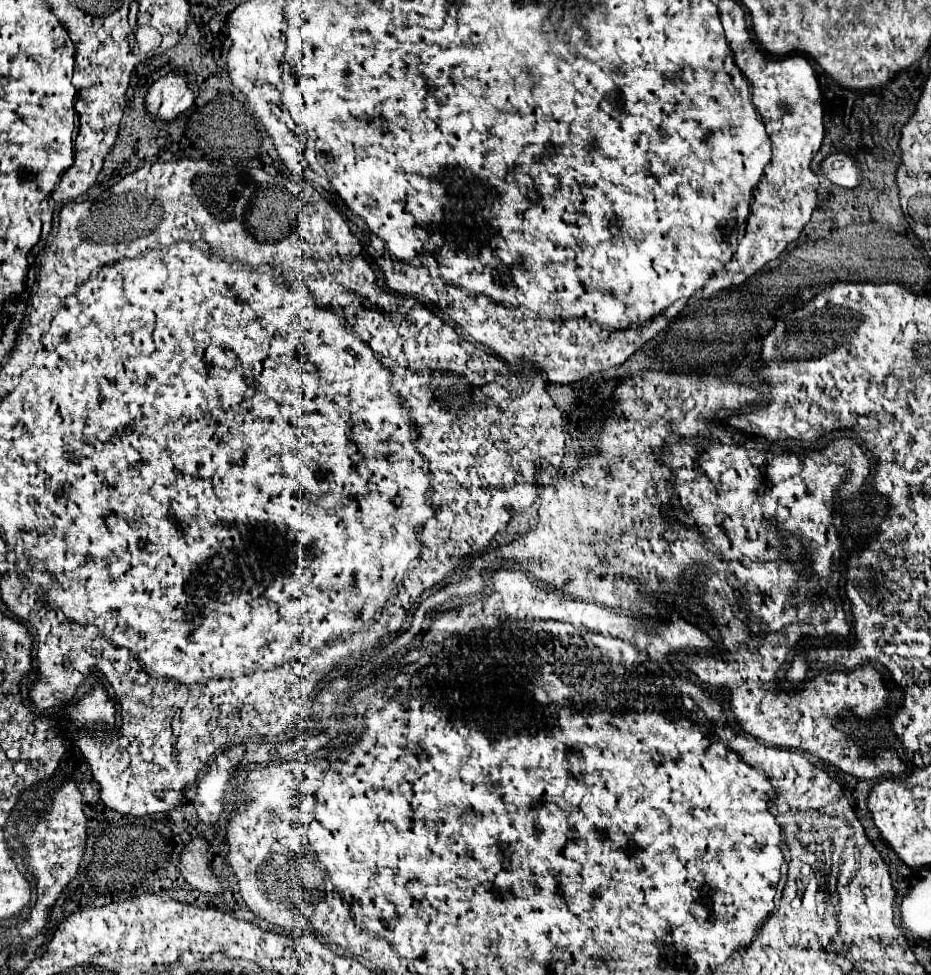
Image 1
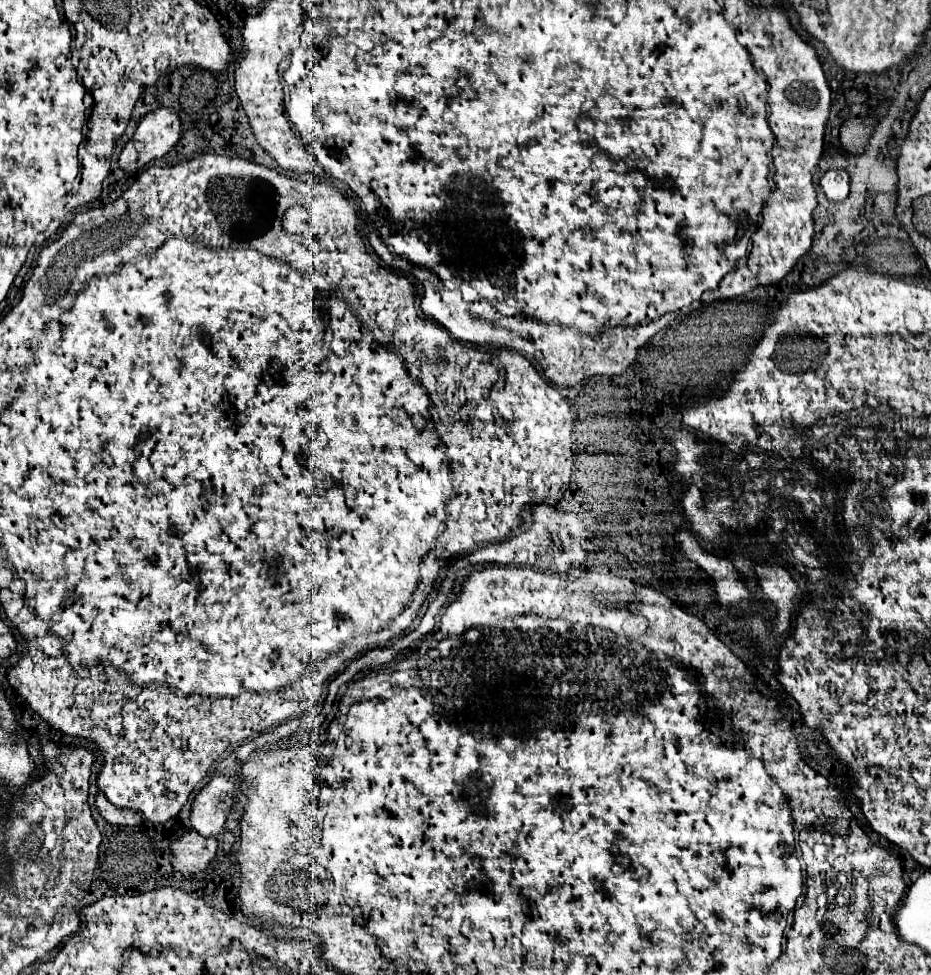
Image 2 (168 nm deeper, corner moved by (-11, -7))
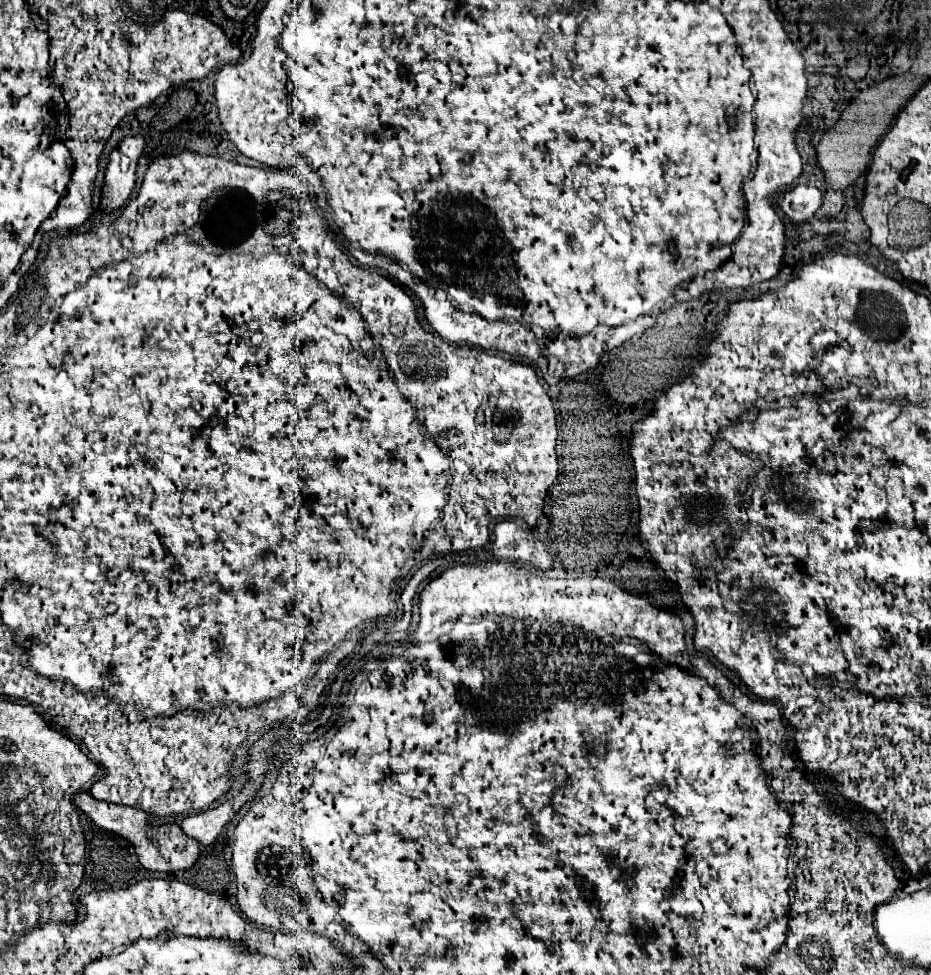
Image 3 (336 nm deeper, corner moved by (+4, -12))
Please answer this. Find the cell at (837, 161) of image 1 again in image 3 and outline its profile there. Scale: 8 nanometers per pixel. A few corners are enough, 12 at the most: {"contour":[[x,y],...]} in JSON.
{"contour":[[796,185],[778,203],[792,221],[820,209],[818,187]]}

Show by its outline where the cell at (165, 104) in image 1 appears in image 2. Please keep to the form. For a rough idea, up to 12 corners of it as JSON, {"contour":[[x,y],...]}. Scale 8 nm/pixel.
{"contour":[[149,112],[123,146],[119,168],[137,172],[179,140],[179,116]]}

